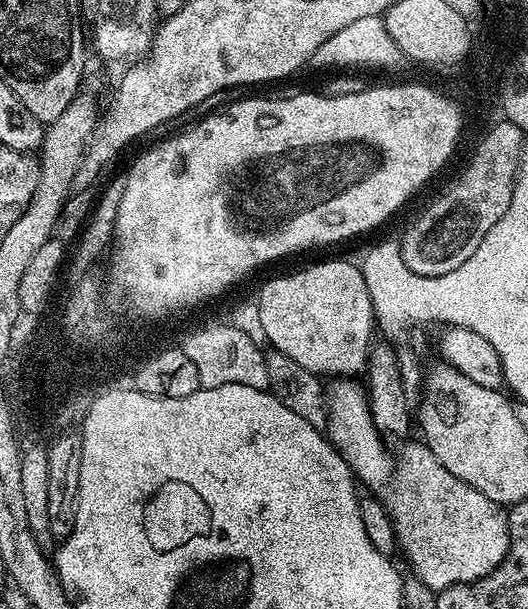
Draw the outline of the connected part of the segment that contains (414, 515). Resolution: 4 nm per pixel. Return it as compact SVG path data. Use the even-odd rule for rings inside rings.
M337 379L332 382L333 385L328 386L327 402L328 402L328 426L327 436L333 442L333 448L341 452L341 458L347 462L354 478L362 486L366 485L368 492L377 500L383 502L389 517L393 520L393 526L397 531L397 541L400 552L405 552L405 557L409 560L412 576L419 578L421 582L434 591L440 591L451 587L452 585L467 585L470 581L478 581L483 579L491 571L495 571L499 567L499 563L503 563L503 559L509 550L509 515L502 506L495 504L491 499L487 499L487 495L483 495L483 491L475 491L475 487L471 487L467 483L463 483L463 479L455 479L455 475L451 475L451 471L447 471L447 467L443 467L443 463L439 463L439 459L435 459L435 455L423 443L417 445L409 445L405 443L400 446L401 454L397 457L397 473L393 470L393 457L389 454L390 446L386 444L381 436L380 430L377 429L373 422L373 412L369 410L369 394L364 384L356 385L358 382L353 379Z

